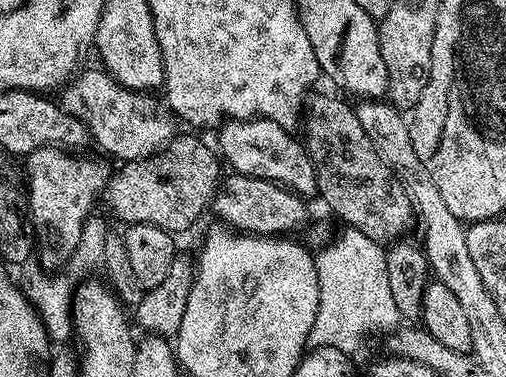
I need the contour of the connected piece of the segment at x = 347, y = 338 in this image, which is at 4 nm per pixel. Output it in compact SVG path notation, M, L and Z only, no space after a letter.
M346 227L321 252L315 254L317 271L317 311L309 331L309 348L332 347L350 355L364 337L374 331L395 328L401 317L389 288L385 248L364 235Z

